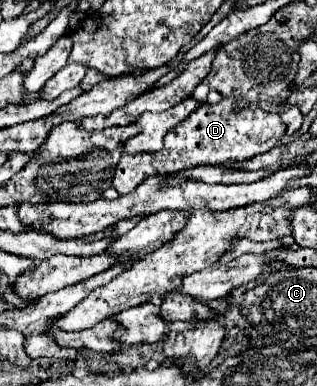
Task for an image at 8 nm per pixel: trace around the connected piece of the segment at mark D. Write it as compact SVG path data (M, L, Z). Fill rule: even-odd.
M222 99L220 103L204 103L200 105L190 117L178 123L174 129L168 131L164 139L164 149L158 153L140 153L140 155L126 155L122 153L120 163L114 173L114 189L120 195L132 193L146 177L160 173L178 173L198 165L226 165L228 161L246 161L258 153L264 153L278 145L280 137L286 133L286 125L282 123L278 113L264 113L264 111L232 111L234 99Z

